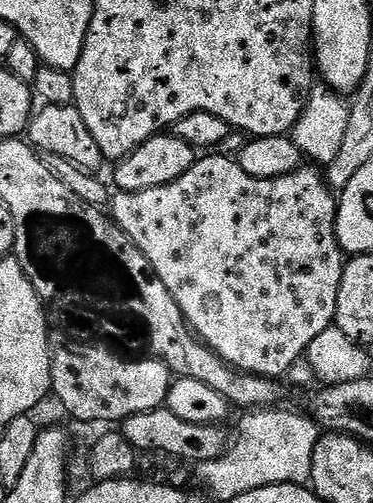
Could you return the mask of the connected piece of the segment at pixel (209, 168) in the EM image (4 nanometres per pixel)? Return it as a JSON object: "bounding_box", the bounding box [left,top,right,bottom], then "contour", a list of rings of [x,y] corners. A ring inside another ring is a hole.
{"bounding_box":[111,155,346,379],"contour":[[[220,155],[202,156],[187,171],[187,175],[179,175],[175,183],[163,183],[163,187],[151,187],[147,191],[134,193],[114,192],[111,197],[111,216],[116,225],[123,230],[147,255],[147,263],[159,275],[163,287],[171,293],[171,299],[179,307],[185,323],[193,330],[196,336],[204,341],[205,345],[215,355],[226,361],[234,369],[242,373],[253,373],[257,377],[271,377],[281,379],[288,374],[297,361],[307,353],[312,340],[327,330],[335,322],[335,307],[339,299],[339,283],[343,279],[346,258],[337,242],[337,202],[334,190],[330,189],[328,180],[323,176],[322,170],[317,167],[300,167],[287,175],[279,175],[275,179],[255,179],[239,167],[239,163],[232,156]]]}

